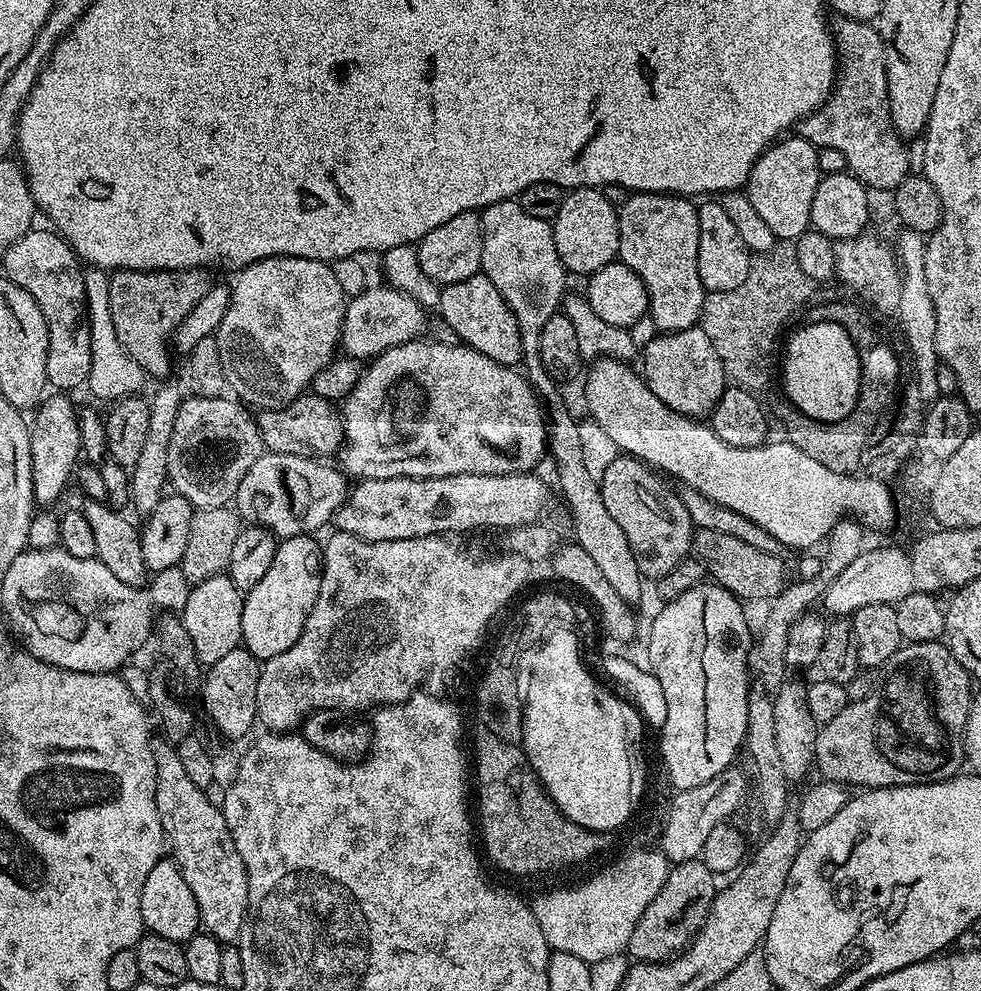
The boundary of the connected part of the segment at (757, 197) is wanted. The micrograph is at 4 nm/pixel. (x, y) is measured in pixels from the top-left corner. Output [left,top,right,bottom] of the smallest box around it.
[746,134,821,242]

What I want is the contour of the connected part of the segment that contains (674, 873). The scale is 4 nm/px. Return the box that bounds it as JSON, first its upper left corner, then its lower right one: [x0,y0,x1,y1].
[627,858,718,964]

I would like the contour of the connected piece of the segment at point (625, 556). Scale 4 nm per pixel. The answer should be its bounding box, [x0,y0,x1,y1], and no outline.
[480,200,642,606]

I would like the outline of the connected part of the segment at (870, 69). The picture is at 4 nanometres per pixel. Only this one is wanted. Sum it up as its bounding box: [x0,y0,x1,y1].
[827,16,910,193]

